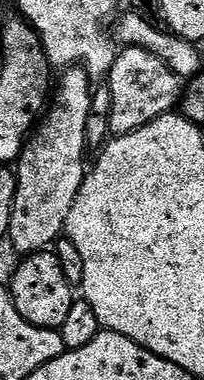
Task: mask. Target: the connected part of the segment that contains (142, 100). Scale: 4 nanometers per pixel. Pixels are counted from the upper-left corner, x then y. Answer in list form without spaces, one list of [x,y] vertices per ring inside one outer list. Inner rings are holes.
[[[133,45],[121,48],[116,55],[106,78],[110,91],[111,108],[109,113],[109,131],[112,137],[121,137],[144,129],[151,121],[158,121],[162,115],[173,112],[182,101],[182,79],[158,55],[142,51],[142,47]]]

